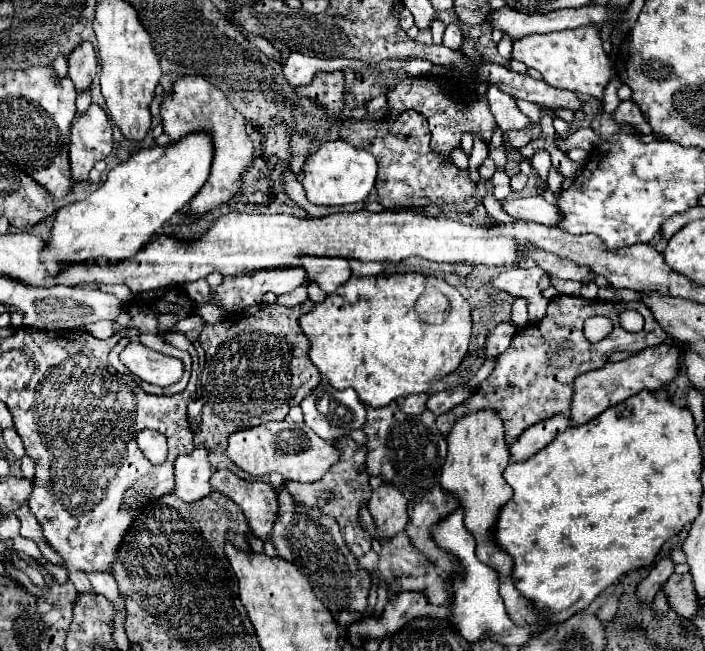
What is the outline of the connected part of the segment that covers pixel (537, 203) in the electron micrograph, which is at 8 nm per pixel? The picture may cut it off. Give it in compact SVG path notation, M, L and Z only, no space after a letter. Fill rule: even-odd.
M533 196L533 198L511 198L505 202L505 212L511 214L513 218L521 218L521 220L529 220L529 222L539 222L545 226L553 226L557 224L559 218L559 210L555 204L549 204L547 200L543 200L541 196Z

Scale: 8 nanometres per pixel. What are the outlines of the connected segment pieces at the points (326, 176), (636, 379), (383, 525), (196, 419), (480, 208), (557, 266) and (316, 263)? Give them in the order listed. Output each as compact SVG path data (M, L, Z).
M329 140L321 144L305 162L303 166L303 188L307 200L319 206L345 206L353 202L365 200L377 176L377 160L367 150L359 150L343 140Z
M669 338L667 342L655 346L655 348L647 348L641 350L621 362L613 362L613 364L605 364L599 370L581 374L575 380L575 394L573 394L573 402L571 402L571 418L575 424L585 424L593 418L597 418L601 412L605 412L607 408L639 394L641 390L649 390L649 392L657 392L659 388L671 384L677 378L679 366L683 360L683 350Z
M383 482L377 492L373 490L371 500L367 504L369 512L375 518L375 524L379 528L379 536L395 536L397 532L405 530L409 516L407 516L407 498L403 492L387 482Z
M197 398L187 407L188 418L192 419L190 420L191 425L200 425L202 408L203 400L201 398Z
M479 202L479 204L469 212L469 218L471 218L473 222L485 224L485 226L495 226L495 224L498 223L493 216L489 216L489 214L487 214L487 210L485 210L483 202Z
M527 246L527 250L523 250L523 258L539 264L549 276L557 276L557 278L563 278L563 280L589 282L589 280L595 278L595 274L591 270L587 270L583 266L577 266L571 260L561 258L557 254L549 254L547 250L539 250L535 246Z
M301 256L301 268L307 272L307 278L315 280L323 292L331 294L337 286L351 278L351 268L345 258L329 256Z

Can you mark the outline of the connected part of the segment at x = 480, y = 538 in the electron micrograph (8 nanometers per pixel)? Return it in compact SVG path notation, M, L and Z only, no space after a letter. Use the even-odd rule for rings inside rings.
M485 408L485 410L475 410L475 412L467 412L465 416L457 418L455 424L451 426L449 434L447 434L447 460L441 472L441 482L445 490L451 490L451 494L455 494L465 510L465 526L467 530L477 538L477 558L489 566L493 566L499 576L501 576L501 586L499 586L499 594L505 600L505 608L509 612L509 616L519 624L535 624L537 616L535 610L531 608L531 602L521 598L521 594L517 592L517 588L511 582L511 556L501 554L501 550L495 546L493 538L491 538L491 530L495 526L495 518L497 512L503 504L509 502L513 490L511 486L505 482L503 478L503 470L509 464L511 456L509 456L509 446L505 442L505 428L501 422L499 412Z

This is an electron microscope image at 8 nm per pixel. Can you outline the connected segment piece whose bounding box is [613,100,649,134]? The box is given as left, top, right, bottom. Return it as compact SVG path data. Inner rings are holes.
M625 100L625 102L619 104L619 108L613 112L613 118L619 124L631 124L631 126L637 126L643 134L649 134L649 128L645 126L647 124L645 118L639 114L637 106L633 102L629 102L629 100Z

